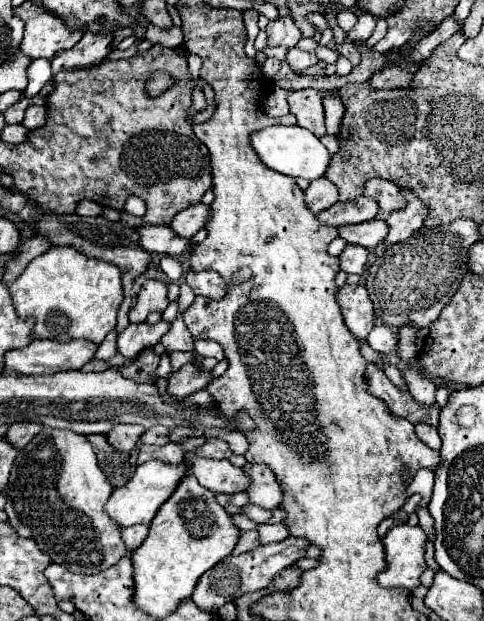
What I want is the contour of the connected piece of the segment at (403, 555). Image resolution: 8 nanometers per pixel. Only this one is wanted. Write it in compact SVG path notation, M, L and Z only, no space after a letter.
M394 525L384 537L388 569L380 575L382 587L404 587L414 591L420 585L420 575L426 569L424 549L426 533L420 525Z

